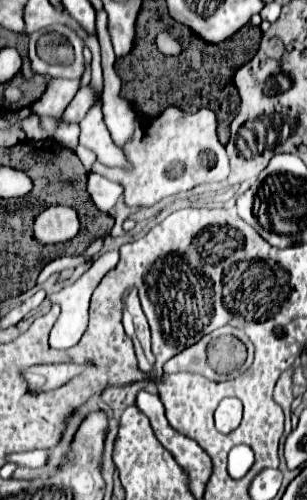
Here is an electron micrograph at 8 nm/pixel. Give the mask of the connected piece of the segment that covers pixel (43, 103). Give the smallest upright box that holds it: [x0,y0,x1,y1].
[31,79,81,117]

